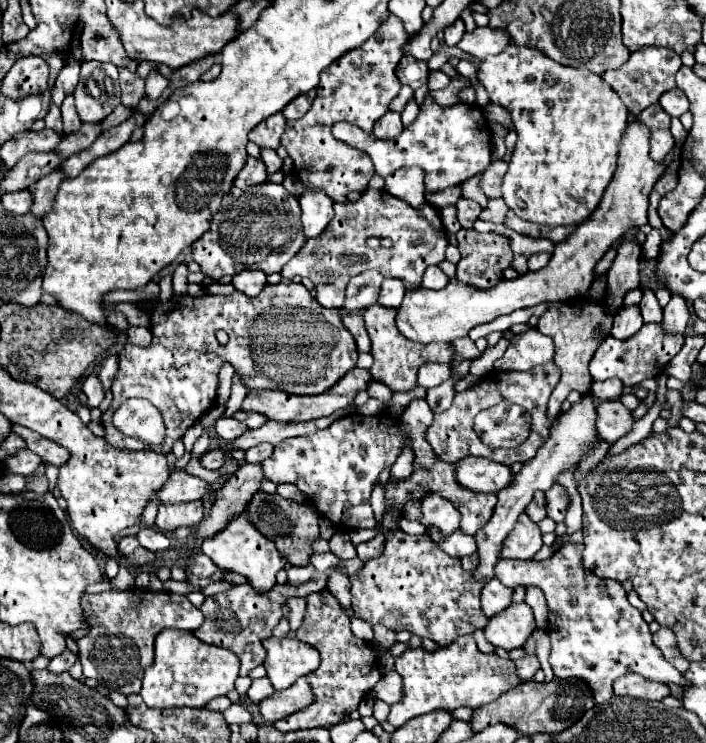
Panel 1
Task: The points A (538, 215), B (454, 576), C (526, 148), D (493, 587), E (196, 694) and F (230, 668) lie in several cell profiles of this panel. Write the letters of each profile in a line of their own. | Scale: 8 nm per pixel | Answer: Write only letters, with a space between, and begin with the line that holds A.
A C
B
D
E F

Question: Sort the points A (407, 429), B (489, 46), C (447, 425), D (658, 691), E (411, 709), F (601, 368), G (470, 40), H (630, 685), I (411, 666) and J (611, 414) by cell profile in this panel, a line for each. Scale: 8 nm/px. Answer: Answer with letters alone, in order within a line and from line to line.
A
B G
C
D H
E I
F
J

